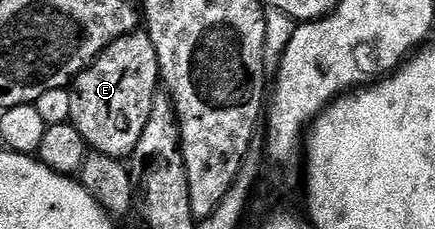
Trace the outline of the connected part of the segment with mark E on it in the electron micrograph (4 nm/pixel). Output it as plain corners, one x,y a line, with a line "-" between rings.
148,32
128,33
110,43
108,47
94,59
83,72
71,83
71,115
69,121
83,135
86,146
90,150
106,153
108,157
125,159
132,154
135,143
139,143
139,135
143,135
143,127
147,127
147,115
151,115
151,103
159,91
161,68
155,51
155,43
151,43

